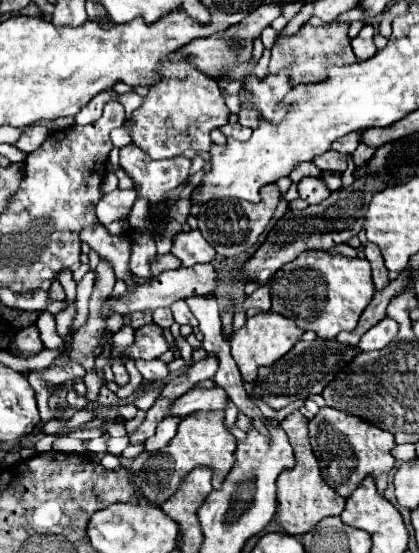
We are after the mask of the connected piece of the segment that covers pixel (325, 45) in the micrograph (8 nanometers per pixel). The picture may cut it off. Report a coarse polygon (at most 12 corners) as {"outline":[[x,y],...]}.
{"outline":[[311,17],[279,35],[269,71],[291,67],[293,85],[321,83],[357,61],[349,23]]}

